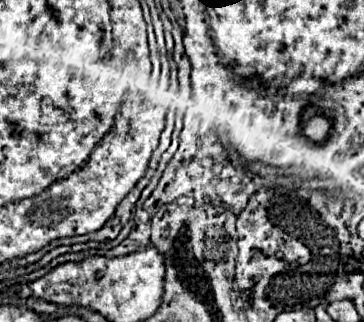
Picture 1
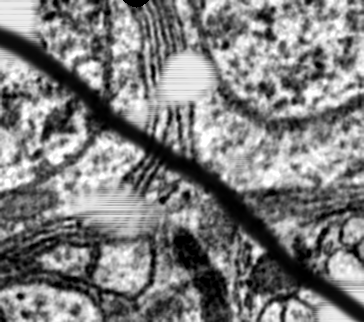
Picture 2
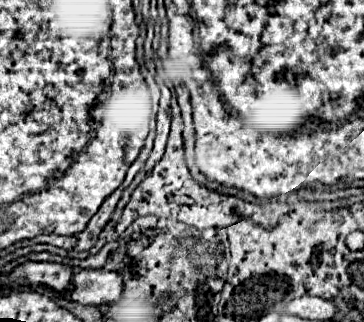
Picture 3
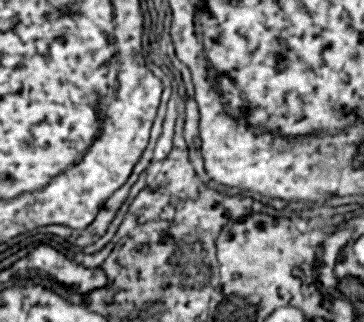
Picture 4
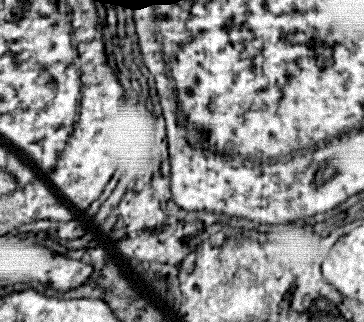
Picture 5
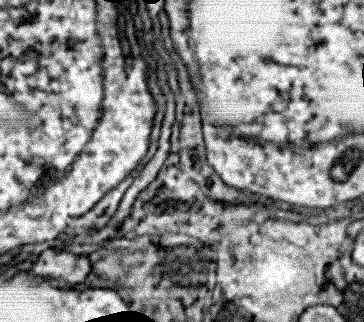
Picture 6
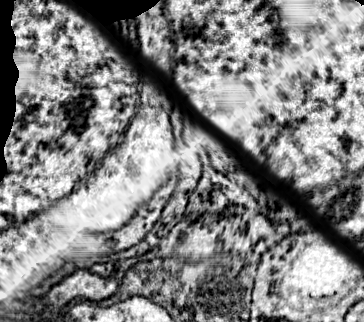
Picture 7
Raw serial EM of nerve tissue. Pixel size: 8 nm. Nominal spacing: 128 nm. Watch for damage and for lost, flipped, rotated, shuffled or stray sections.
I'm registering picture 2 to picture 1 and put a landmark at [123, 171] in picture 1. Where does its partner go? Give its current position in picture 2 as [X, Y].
[127, 149]

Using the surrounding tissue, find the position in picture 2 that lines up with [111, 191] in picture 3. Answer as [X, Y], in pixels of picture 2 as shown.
[132, 166]

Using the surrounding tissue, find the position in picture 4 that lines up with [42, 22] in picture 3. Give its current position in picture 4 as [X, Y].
[50, 15]

